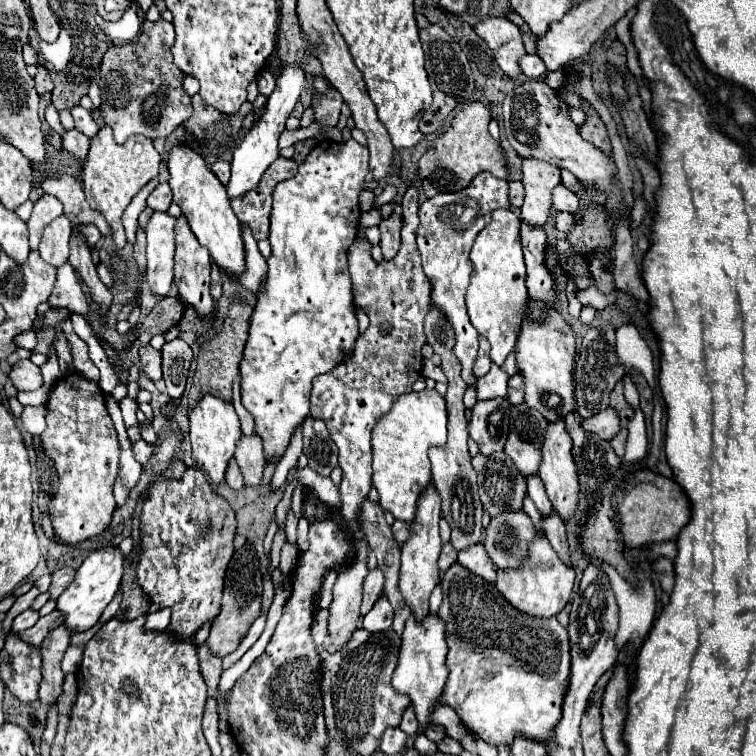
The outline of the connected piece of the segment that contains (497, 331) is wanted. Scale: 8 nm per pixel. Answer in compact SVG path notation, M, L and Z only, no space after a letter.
M496 209L492 211L492 221L478 233L472 251L472 277L466 291L466 307L468 317L476 331L484 335L492 349L490 357L496 365L502 365L508 353L514 351L518 327L522 323L522 305L528 299L526 291L526 267L522 257L520 245L520 219L510 209Z

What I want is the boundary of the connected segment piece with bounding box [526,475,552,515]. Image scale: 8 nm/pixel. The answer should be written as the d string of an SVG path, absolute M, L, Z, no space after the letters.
M530 475L530 477L526 477L526 481L528 481L528 497L534 501L534 505L538 507L538 511L540 511L542 515L550 513L552 505L550 505L550 501L548 501L548 497L546 497L542 479L540 479L538 475Z

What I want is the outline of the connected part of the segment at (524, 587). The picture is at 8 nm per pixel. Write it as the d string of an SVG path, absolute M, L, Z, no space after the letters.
M536 535L534 541L528 545L528 555L522 561L522 565L514 569L498 569L496 587L518 611L534 617L554 617L558 611L564 609L564 605L570 599L574 587L574 569L566 565L554 553L554 549L550 549L546 537Z

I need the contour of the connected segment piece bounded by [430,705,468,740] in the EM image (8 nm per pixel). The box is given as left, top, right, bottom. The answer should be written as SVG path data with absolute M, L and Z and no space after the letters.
M439 705L430 715L431 724L441 725L446 734L456 740L460 740L468 732L462 725L457 713L451 707Z

